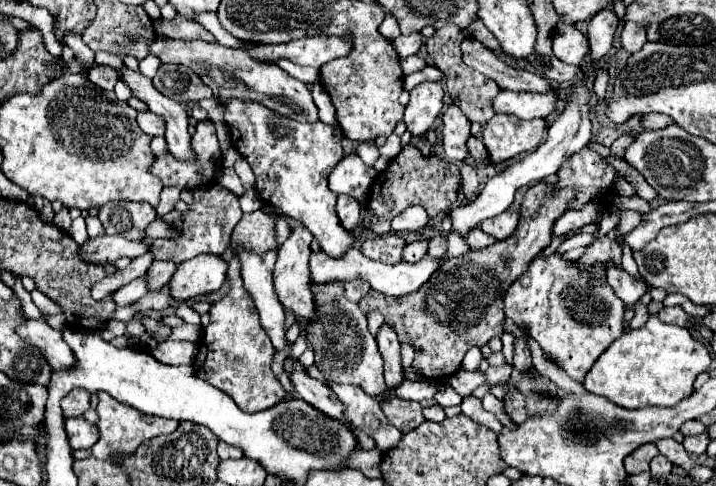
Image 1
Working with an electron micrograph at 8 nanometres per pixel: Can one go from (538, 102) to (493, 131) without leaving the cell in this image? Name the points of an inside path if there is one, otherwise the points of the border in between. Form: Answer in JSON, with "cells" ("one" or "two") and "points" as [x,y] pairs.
{"cells":"two","points":[[496,114],[515,116],[519,119],[524,120],[531,120],[534,118],[545,118]]}

